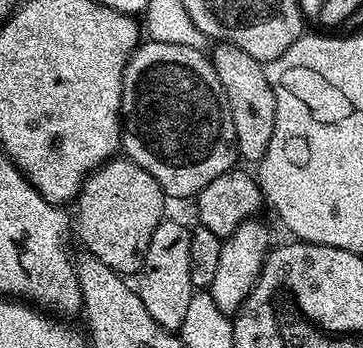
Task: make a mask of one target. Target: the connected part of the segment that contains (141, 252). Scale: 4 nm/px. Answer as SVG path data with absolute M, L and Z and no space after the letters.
M115 156L97 166L78 191L77 241L79 238L86 245L85 253L89 257L108 264L118 274L137 275L146 259L148 240L152 240L152 232L164 221L166 205L165 192L144 168L125 156Z

